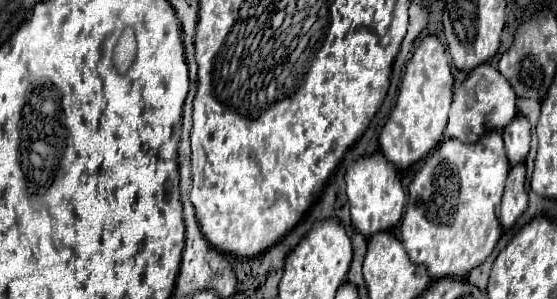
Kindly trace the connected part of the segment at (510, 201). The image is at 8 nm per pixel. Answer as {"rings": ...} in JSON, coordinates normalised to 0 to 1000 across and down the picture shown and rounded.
{"rings":[[[941,548],[919,555],[912,575],[901,689],[898,689],[898,742],[905,763],[916,763],[948,689],[948,649],[941,609],[944,609],[944,555]]]}

